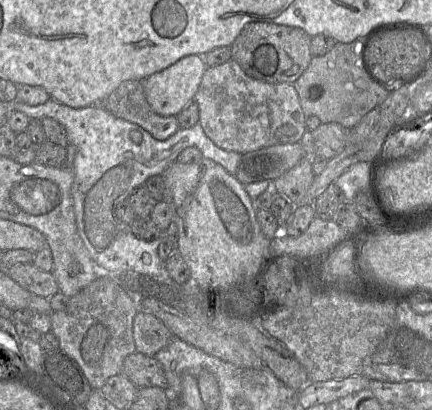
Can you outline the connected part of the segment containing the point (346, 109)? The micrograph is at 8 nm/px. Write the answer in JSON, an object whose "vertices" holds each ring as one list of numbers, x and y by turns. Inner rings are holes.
{"vertices":[[372,36,353,43,337,42,326,54,312,57,308,68,293,83,306,117,317,116,322,123,339,123,346,129,352,129,368,112,385,101,392,87,375,80,363,59,364,45],[311,86,318,87,318,99,310,99]]}

